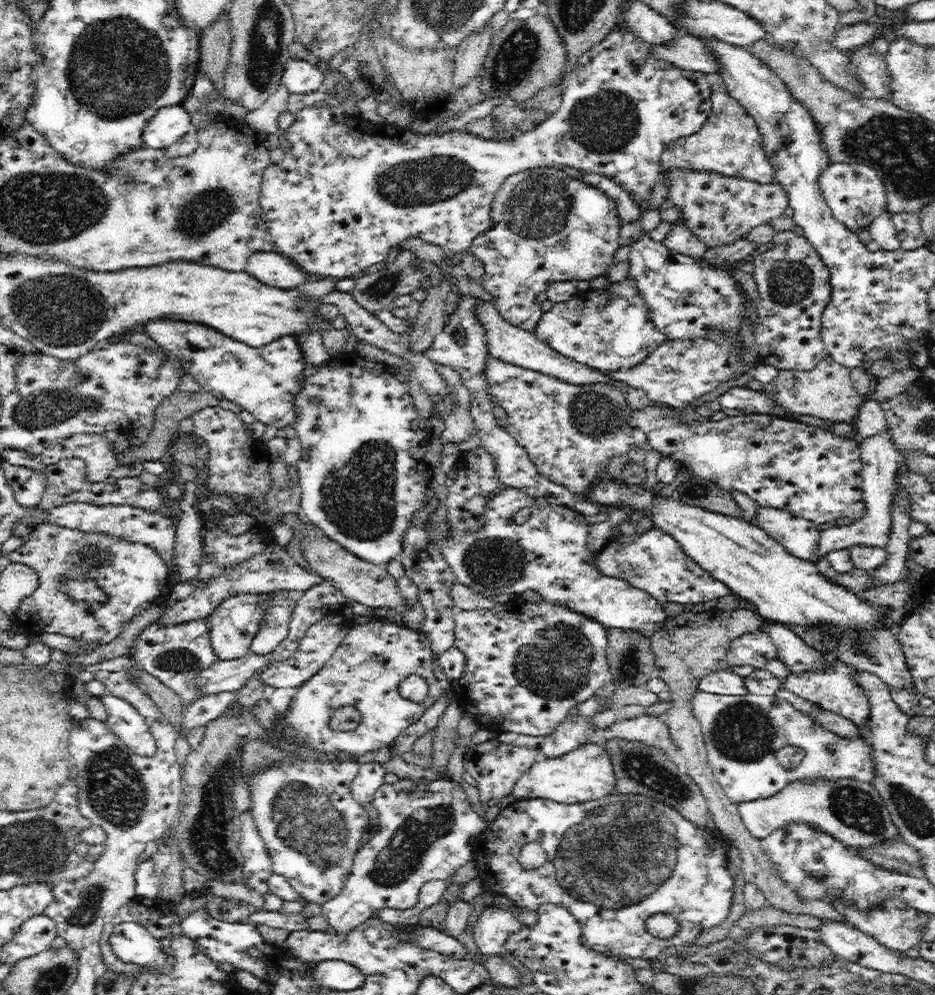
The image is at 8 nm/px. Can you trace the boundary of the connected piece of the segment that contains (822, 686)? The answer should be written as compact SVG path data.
M835 661L830 670L816 670L809 675L786 677L782 684L788 687L796 696L816 704L818 707L832 710L842 716L849 718L856 725L863 725L869 714L867 696L861 692L861 688L853 684L851 674L856 671L840 661Z

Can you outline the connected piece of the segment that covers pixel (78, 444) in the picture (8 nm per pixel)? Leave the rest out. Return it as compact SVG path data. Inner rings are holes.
M76 434L66 441L54 444L45 454L40 455L45 465L56 464L62 458L76 456L82 458L87 467L89 480L100 482L110 477L118 468L118 456L109 448L109 442L103 434Z

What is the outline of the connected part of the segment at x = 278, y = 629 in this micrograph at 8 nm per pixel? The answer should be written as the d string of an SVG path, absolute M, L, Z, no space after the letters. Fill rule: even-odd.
M286 590L276 592L276 598L268 604L270 608L264 616L264 624L249 646L251 654L270 658L273 650L287 637L291 610L295 605L289 593Z

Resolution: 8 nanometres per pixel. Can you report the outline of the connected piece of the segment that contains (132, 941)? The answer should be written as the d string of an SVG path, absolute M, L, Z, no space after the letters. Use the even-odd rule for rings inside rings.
M136 922L123 923L113 929L108 943L112 952L124 964L133 964L141 970L147 966L162 968L167 956L160 942L152 938L152 935Z

